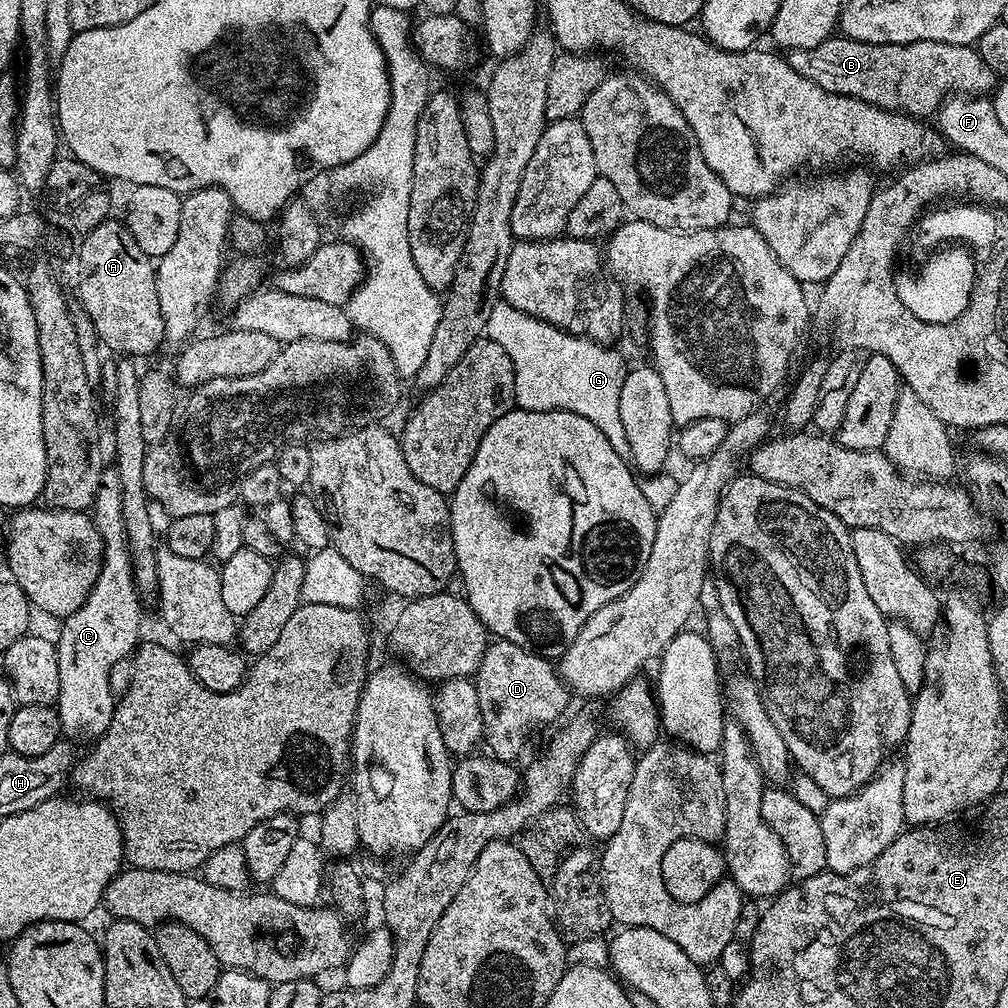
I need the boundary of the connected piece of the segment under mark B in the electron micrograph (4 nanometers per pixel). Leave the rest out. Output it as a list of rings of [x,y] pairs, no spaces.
[[[843,34],[833,35],[812,49],[794,49],[786,59],[802,78],[810,78],[822,90],[837,92],[839,96],[853,96],[867,104],[884,108],[888,112],[902,112],[917,118],[928,118],[953,94],[975,96],[988,94],[995,89],[998,77],[980,57],[971,44],[947,44],[946,42],[910,42],[909,44],[871,44],[849,40]]]

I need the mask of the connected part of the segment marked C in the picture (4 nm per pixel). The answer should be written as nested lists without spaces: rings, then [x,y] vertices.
[[[105,471],[100,479],[98,494],[90,509],[93,524],[104,543],[102,566],[98,570],[98,578],[82,606],[74,610],[74,614],[63,617],[60,637],[55,637],[58,654],[58,698],[54,705],[60,715],[60,730],[65,737],[92,736],[99,738],[110,726],[112,715],[116,709],[117,697],[110,688],[110,669],[118,659],[131,657],[137,647],[140,636],[140,603],[142,597],[132,577],[132,556],[128,553],[126,526],[122,518],[122,490],[115,471]]]

